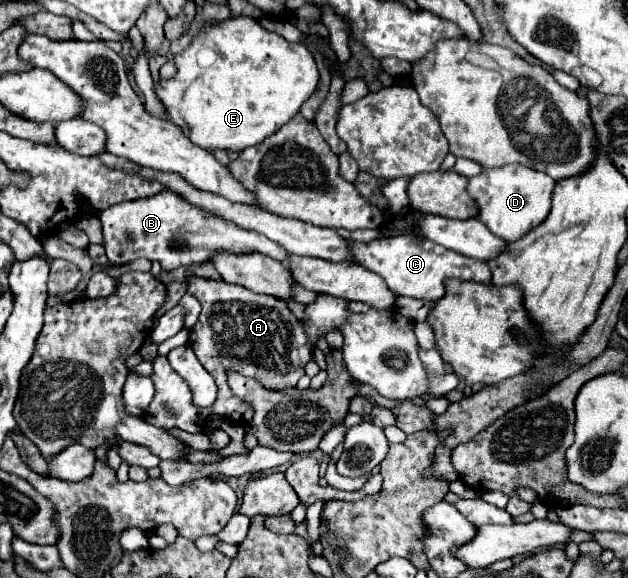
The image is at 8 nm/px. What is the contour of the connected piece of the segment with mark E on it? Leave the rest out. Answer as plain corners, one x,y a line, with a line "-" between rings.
231,16
227,20
207,20
183,52
173,58
177,74
169,80
159,78
155,94
163,102
173,124
183,128
183,134
199,148
207,152
227,150
241,152
249,146
261,144
287,124
301,108
301,104
313,94
319,72
313,54
303,44
289,44
275,32
265,30
255,18

